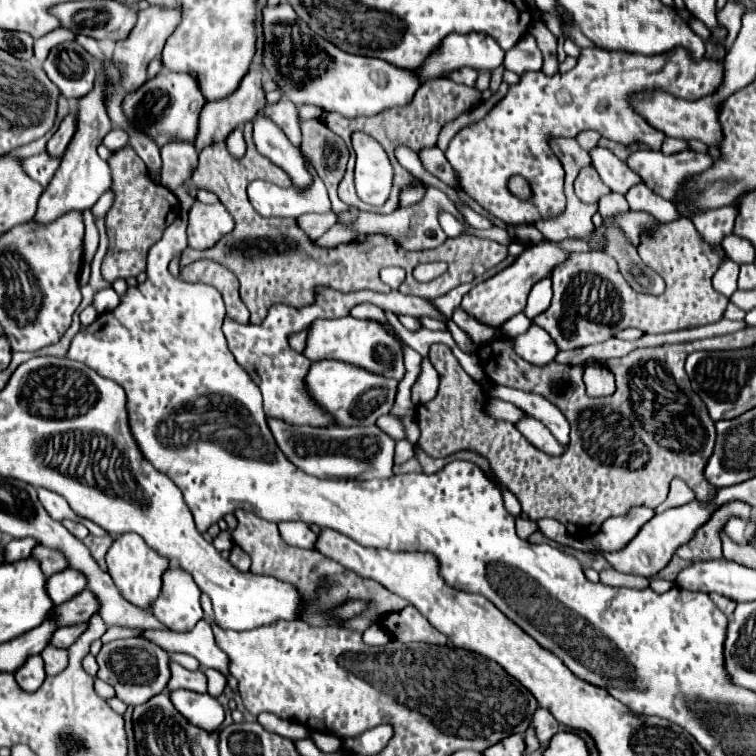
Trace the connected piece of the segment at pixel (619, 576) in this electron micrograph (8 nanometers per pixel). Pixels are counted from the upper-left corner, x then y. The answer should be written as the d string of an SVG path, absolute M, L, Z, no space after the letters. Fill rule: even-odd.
M608 568L599 573L600 582L604 585L612 587L628 587L636 589L644 589L649 586L648 579L634 574L625 574Z

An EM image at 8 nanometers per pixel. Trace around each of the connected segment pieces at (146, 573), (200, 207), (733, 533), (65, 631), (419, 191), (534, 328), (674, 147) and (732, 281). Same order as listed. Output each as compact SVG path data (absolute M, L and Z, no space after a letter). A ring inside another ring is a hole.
M120 535L114 539L110 551L106 553L106 563L108 563L108 573L114 579L118 591L128 603L134 603L136 607L146 607L146 611L152 609L154 599L158 599L160 589L162 589L162 575L168 569L168 559L162 559L156 551L150 551L138 535Z
M198 199L190 209L190 225L188 225L188 247L192 249L208 249L212 247L224 233L234 229L234 221L222 203L204 205Z
M728 519L728 523L726 523L724 529L726 529L728 537L734 537L734 541L746 543L746 535L744 535L746 523L742 523L742 519Z
M72 625L72 627L56 629L54 635L50 637L50 645L58 647L58 649L68 649L84 629L86 629L86 625Z
M420 182L414 186L408 186L402 191L402 195L400 195L400 207L404 207L404 205L410 205L410 203L416 203L416 201L420 201L422 197L424 197L426 193L425 183Z
M534 323L530 325L530 329L526 333L512 337L512 347L522 359L526 359L532 365L546 365L546 363L554 361L554 357L558 353L558 347L550 339L550 335Z
M664 139L662 153L672 155L672 153L680 153L680 151L690 151L688 141L684 141L684 139Z
M724 259L722 267L718 267L718 271L714 273L714 289L726 297L730 297L736 291L736 281L738 281L738 263L734 263L732 259Z

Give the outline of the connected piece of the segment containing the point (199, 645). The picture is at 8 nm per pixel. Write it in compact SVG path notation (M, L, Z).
M200 619L196 627L188 633L174 633L170 629L156 629L156 631L146 631L142 637L150 639L156 645L166 647L166 651L180 651L194 655L202 667L212 667L224 673L228 686L233 690L238 690L238 682L226 671L226 655L214 645L214 633L212 627L206 619Z

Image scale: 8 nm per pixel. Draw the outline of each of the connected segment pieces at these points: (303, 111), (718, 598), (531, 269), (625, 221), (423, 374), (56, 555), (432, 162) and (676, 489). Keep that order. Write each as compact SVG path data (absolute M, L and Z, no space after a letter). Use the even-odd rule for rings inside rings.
M300 105L298 113L300 113L300 121L308 121L308 119L318 119L322 115L322 109L314 105Z
M710 593L710 599L714 601L714 605L716 605L722 613L732 615L732 611L734 611L736 603L730 603L730 601L728 601L728 597L722 597L722 595L718 595L718 593Z
M604 227L596 229L592 233L592 239L590 243L588 241L582 241L582 239L566 239L562 243L552 243L552 241L544 241L544 243L538 243L538 245L532 245L532 247L526 247L516 259L512 265L508 265L506 269L502 269L500 273L496 273L494 277L482 281L480 285L476 285L474 289L470 289L464 299L462 299L462 311L466 311L468 315L474 315L480 323L490 323L490 327L502 327L510 317L514 317L516 313L522 311L522 307L526 305L526 297L530 293L530 287L548 277L550 271L562 263L568 253L572 251L598 251L600 245L602 245L602 235L604 235Z
M628 211L628 213L624 213L624 215L618 215L616 221L618 221L618 225L622 227L622 231L626 233L626 237L628 237L634 245L638 245L638 241L640 241L640 235L638 235L638 233L640 233L642 229L648 229L650 225L658 223L654 217L650 217L650 215L646 215L646 213L638 213L638 211Z
M424 357L422 365L420 365L420 375L418 375L416 383L412 385L412 401L414 401L414 405L420 405L420 403L426 403L426 401L434 399L436 391L438 391L438 383L440 383L438 371L430 363L430 359Z
M42 545L34 547L34 551L32 551L30 557L38 559L38 563L42 567L42 573L46 577L50 577L50 575L54 575L58 571L64 571L66 565L68 565L66 559L64 559L64 555L60 551L54 551L54 549L48 549L48 547L42 547Z
M437 146L432 149L424 149L418 153L425 169L428 169L432 175L442 179L446 185L458 189L458 175L454 175L454 167L450 167L448 159L444 157L444 151L440 151Z
M672 479L670 481L670 493L668 493L668 497L666 497L666 501L662 503L662 505L658 505L654 511L656 511L656 515L658 513L664 513L666 509L670 509L670 507L678 507L678 505L684 505L684 503L688 503L688 501L692 501L692 491L684 485L684 481L680 481L680 479Z

